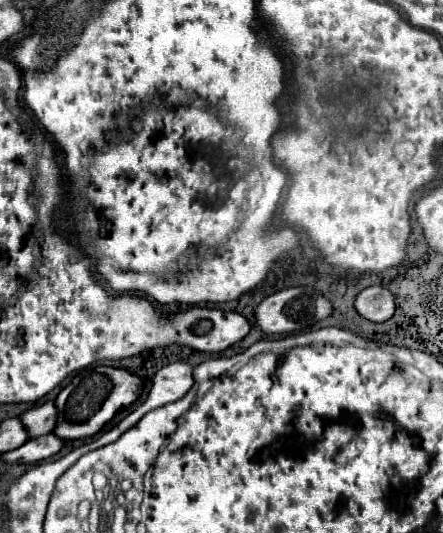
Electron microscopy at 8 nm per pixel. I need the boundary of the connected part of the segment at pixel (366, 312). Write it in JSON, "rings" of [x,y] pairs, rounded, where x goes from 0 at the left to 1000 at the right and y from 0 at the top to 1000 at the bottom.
{"rings":[[[835,537],[804,555],[799,578],[817,597],[835,604],[871,604],[876,597],[885,597],[894,574],[885,552],[871,540]]]}

